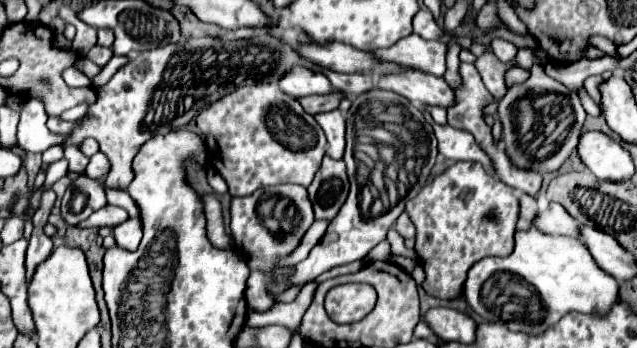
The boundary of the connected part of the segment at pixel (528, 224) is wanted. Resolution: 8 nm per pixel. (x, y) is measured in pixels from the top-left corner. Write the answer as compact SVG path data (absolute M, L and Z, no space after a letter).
M523 194L523 196L519 198L519 202L521 202L521 212L519 212L517 230L533 228L533 222L535 222L535 216L537 216L537 204L535 204L535 198Z

